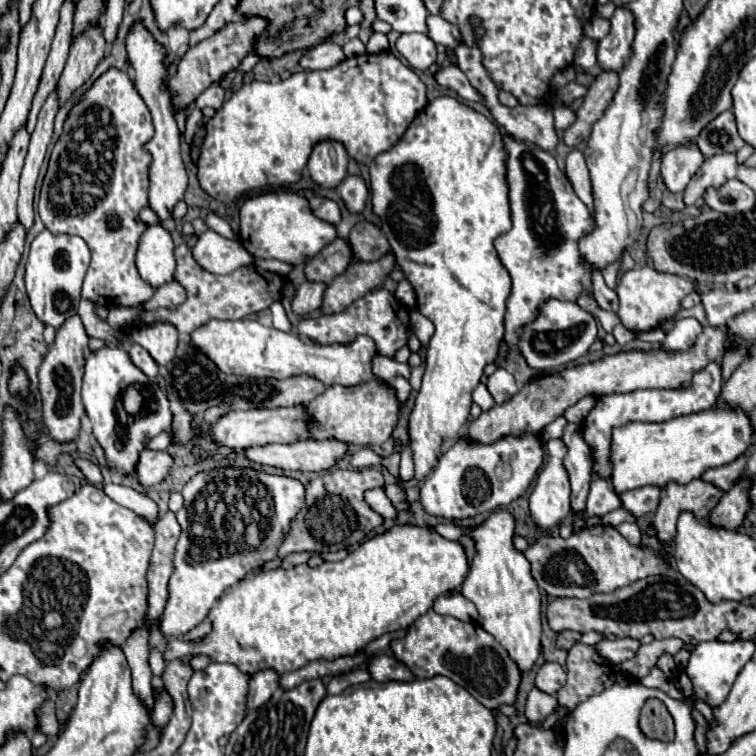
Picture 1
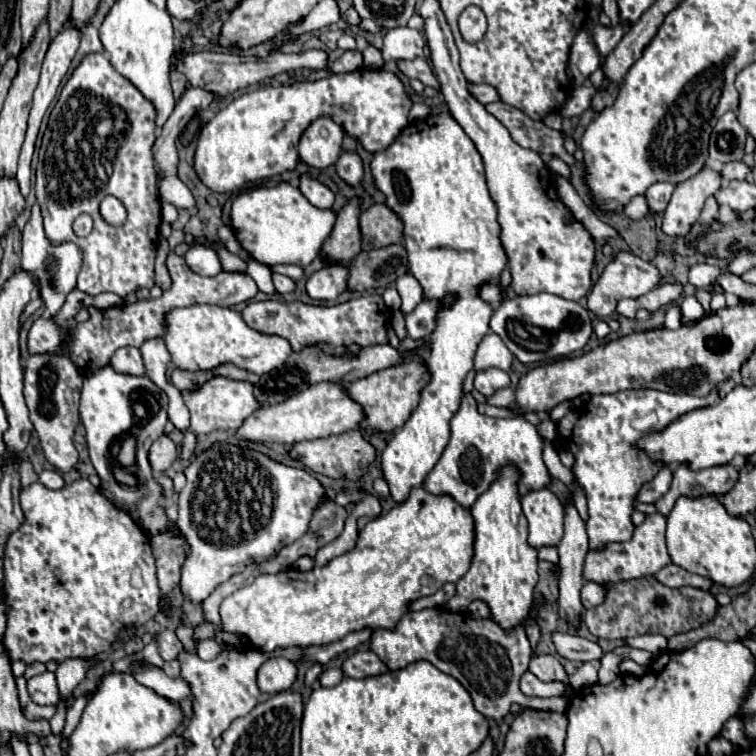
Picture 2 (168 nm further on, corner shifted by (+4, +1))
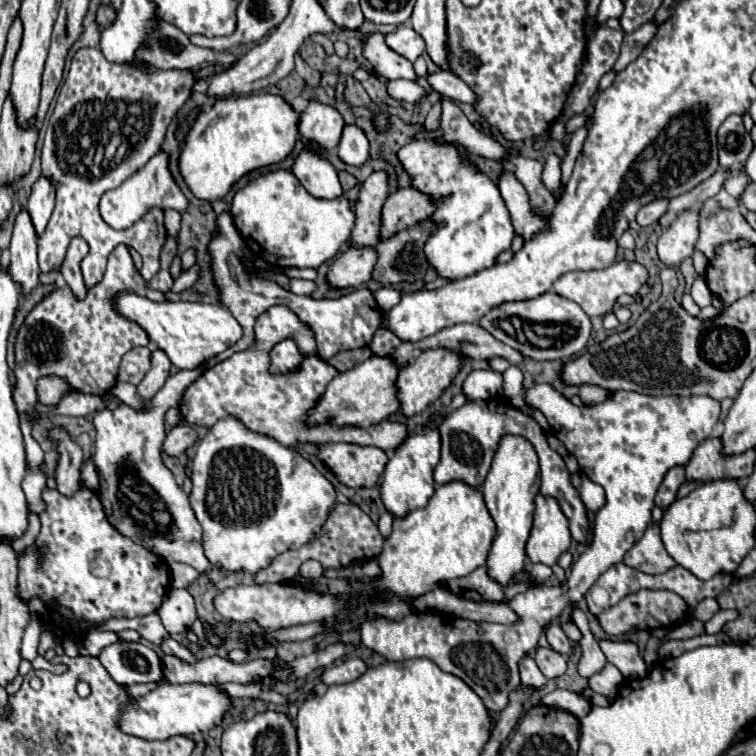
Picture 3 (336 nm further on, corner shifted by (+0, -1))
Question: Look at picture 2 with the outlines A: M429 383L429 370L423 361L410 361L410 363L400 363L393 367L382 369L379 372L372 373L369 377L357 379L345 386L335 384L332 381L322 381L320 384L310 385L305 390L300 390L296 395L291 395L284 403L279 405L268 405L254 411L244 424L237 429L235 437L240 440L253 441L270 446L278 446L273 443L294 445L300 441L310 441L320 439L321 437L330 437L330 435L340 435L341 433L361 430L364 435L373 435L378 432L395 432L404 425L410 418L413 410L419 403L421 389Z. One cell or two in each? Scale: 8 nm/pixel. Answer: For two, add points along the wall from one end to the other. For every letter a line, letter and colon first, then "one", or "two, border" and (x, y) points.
A: two, border (347, 386), (346, 392), (362, 406), (364, 416), (360, 423), (361, 429)

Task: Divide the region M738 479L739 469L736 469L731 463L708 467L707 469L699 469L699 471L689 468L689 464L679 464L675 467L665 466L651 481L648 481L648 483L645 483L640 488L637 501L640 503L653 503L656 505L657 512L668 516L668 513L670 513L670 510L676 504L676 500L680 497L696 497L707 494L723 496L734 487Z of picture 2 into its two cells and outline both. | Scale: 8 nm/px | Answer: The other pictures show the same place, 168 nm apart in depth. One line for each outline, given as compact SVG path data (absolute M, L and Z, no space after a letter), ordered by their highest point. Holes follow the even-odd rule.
M728 463L707 469L694 471L689 464L673 467L673 478L670 489L656 501L656 510L668 516L676 500L683 496L696 497L715 494L723 496L738 482L739 469Z
M665 466L654 476L651 481L645 483L637 496L640 503L655 504L670 489L673 478L673 467Z

